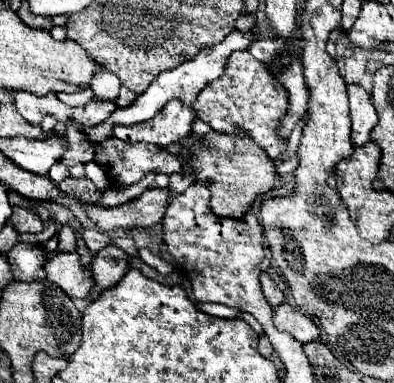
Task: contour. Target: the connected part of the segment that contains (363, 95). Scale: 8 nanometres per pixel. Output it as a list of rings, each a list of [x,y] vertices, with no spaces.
[[[348,85],[348,97],[350,97],[352,141],[354,145],[364,145],[370,139],[370,131],[378,121],[372,97],[360,85]]]

